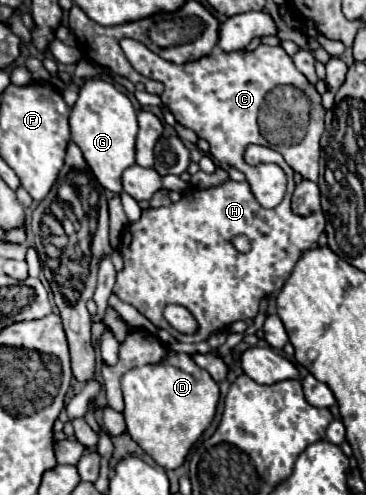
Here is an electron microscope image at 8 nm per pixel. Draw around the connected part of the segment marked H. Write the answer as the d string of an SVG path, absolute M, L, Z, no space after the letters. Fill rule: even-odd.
M250 144L246 148L246 152L244 152L244 158L246 158L248 164L274 162L274 164L278 164L286 172L286 176L288 176L288 192L286 192L286 196L284 196L280 206L276 206L272 210L260 208L260 204L250 194L248 182L226 180L226 182L222 182L218 186L212 186L212 188L196 188L196 186L192 186L188 192L182 194L182 200L176 202L176 204L170 204L170 208L158 208L158 210L150 210L148 208L148 210L144 210L142 218L138 222L130 224L124 230L124 234L122 234L120 252L124 256L124 270L118 272L118 278L116 278L116 284L114 284L114 294L120 300L132 304L154 326L164 328L170 334L172 334L172 326L164 320L162 310L168 304L182 304L182 306L186 306L196 316L200 328L192 336L172 334L180 342L194 342L194 344L198 344L198 342L208 340L208 336L212 332L226 330L236 320L256 318L256 314L260 312L260 302L264 298L268 298L272 292L278 292L284 286L284 282L286 282L288 274L292 272L294 264L298 262L302 250L308 250L310 246L314 246L318 242L318 236L324 232L326 220L324 220L322 210L312 212L308 216L298 216L298 214L292 212L290 198L292 198L292 192L294 192L294 178L292 178L294 170L286 164L282 154L278 154L276 150L266 148L266 146ZM234 234L236 236L244 234L250 240L250 246L252 246L250 252L240 254L230 244Z

